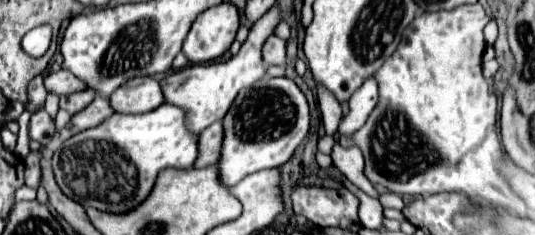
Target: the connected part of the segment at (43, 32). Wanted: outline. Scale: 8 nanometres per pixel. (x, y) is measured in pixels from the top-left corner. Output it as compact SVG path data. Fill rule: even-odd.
M40 25L32 31L28 31L22 39L22 47L28 55L32 57L42 57L52 41L52 27L50 25Z

